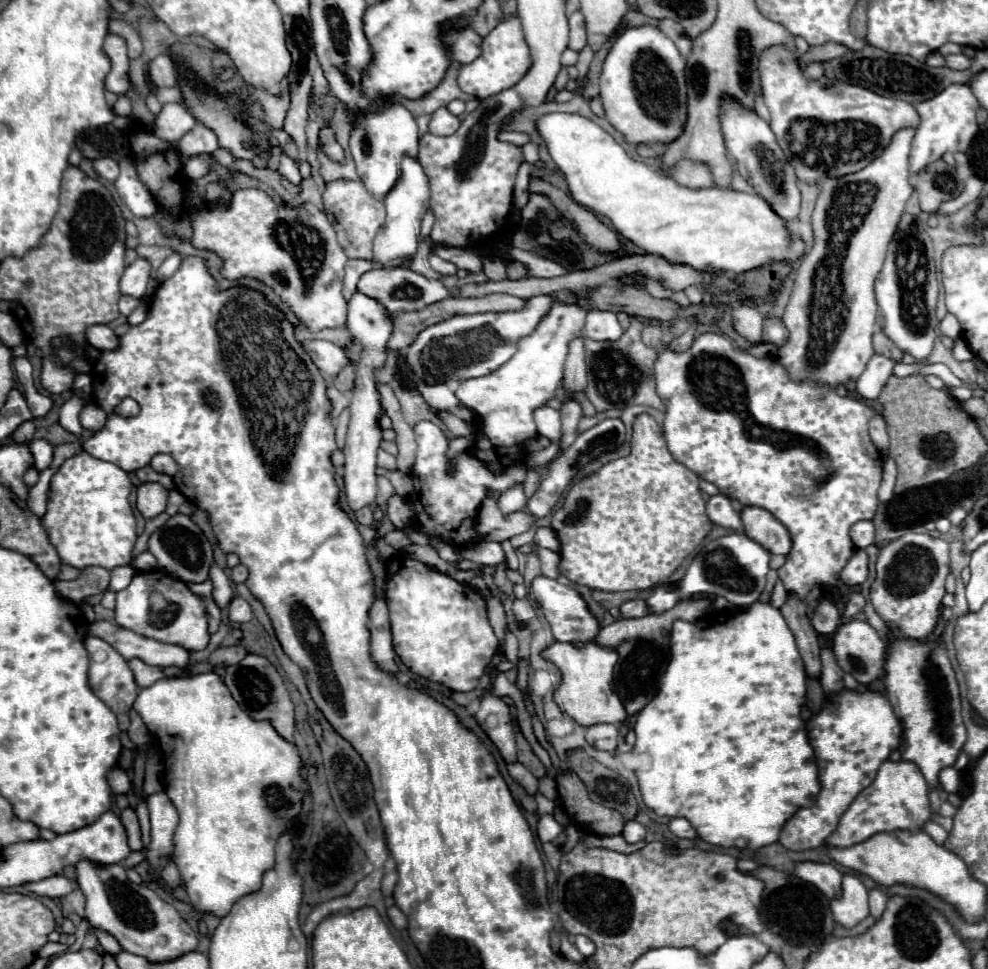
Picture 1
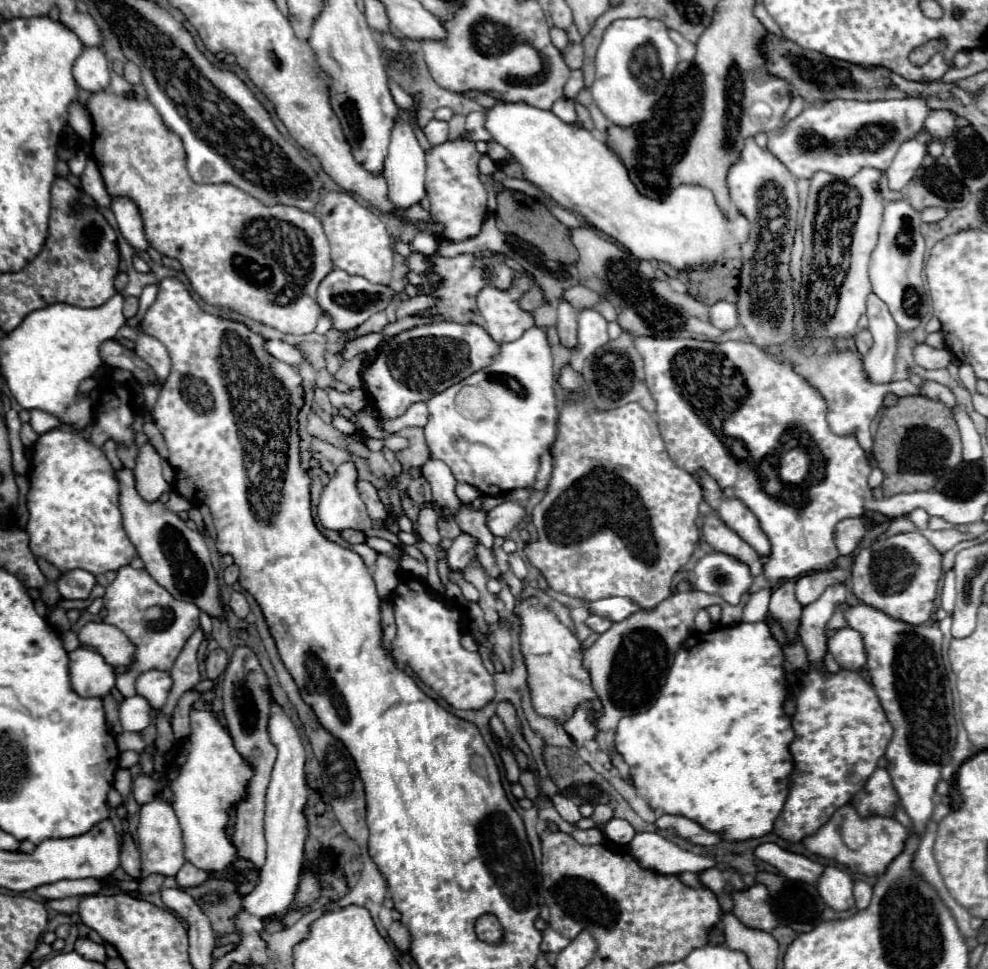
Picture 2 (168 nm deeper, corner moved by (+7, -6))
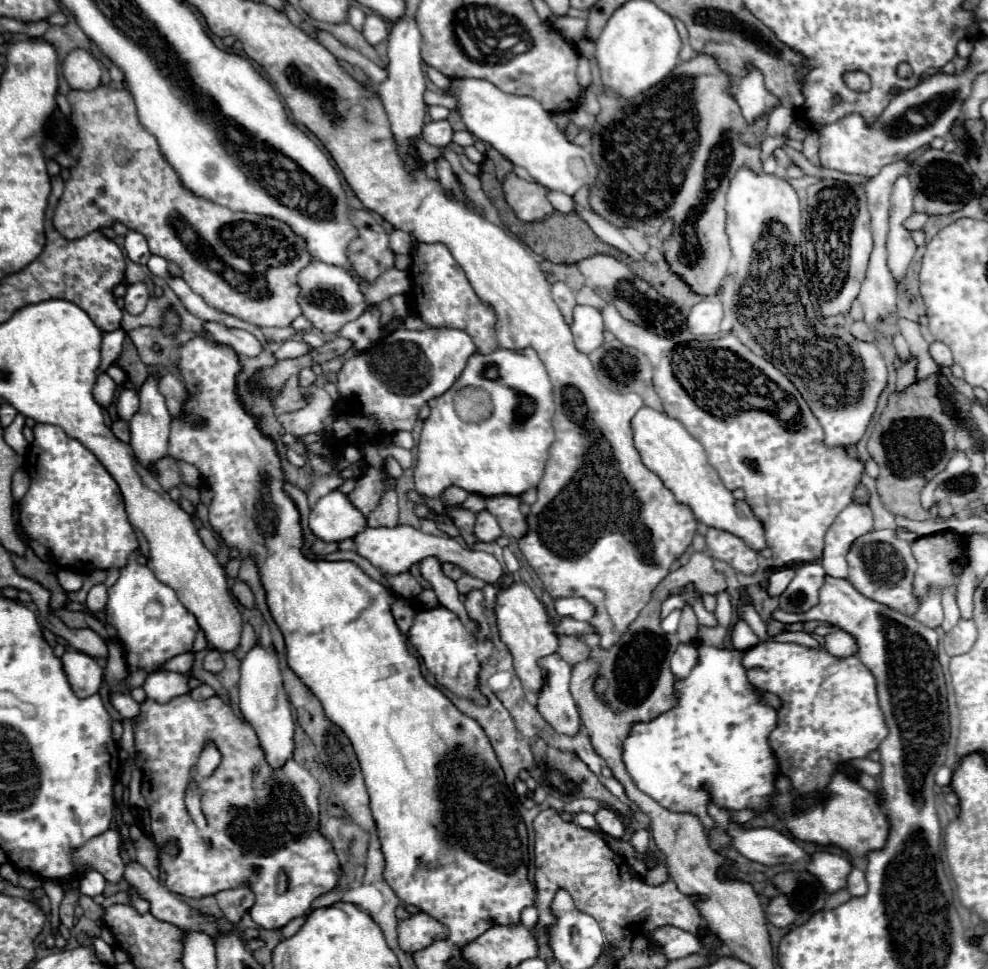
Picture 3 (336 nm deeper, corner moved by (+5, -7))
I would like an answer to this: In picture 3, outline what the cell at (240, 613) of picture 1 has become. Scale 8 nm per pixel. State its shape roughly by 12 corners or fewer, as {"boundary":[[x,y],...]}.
{"boundary":[[235,582],[233,596],[241,606],[253,608],[255,598],[245,582]]}

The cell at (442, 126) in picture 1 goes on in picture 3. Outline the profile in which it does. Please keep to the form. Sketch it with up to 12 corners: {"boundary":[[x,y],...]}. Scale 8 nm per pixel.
{"boundary":[[447,120],[423,126],[423,140],[445,148],[453,128]]}

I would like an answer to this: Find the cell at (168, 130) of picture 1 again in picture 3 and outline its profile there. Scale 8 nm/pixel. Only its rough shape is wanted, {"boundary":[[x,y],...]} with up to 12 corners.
{"boundary":[[71,90],[53,218],[119,220],[209,306],[303,314],[313,262],[281,220],[185,188],[127,90]]}

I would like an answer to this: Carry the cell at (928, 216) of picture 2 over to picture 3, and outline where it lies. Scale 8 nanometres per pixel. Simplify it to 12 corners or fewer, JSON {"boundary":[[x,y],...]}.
{"boundary":[[915,212],[905,220],[905,228],[921,230],[929,220],[929,214]]}

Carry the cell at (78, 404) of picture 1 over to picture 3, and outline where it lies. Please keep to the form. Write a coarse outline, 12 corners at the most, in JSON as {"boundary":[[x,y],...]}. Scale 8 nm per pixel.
{"boundary":[[123,328],[103,334],[101,364],[97,374],[107,372],[121,352]]}

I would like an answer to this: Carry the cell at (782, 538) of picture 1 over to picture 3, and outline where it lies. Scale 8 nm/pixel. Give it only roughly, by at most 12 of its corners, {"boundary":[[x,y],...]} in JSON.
{"boundary":[[645,406],[635,448],[699,522],[767,546],[681,422]]}

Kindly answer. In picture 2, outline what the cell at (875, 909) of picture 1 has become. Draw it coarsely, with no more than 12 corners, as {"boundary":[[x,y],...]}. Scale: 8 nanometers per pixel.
{"boundary":[[855,881],[857,909],[869,907],[871,889],[865,881]]}

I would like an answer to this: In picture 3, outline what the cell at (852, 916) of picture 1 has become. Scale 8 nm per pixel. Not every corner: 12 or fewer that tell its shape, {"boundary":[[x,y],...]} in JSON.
{"boundary":[[815,852],[807,864],[827,890],[847,888],[851,864],[831,852]]}

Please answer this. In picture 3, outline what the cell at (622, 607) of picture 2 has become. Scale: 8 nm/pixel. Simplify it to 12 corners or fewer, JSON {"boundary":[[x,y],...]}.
{"boundary":[[559,598],[559,616],[591,620],[597,608],[583,598]]}

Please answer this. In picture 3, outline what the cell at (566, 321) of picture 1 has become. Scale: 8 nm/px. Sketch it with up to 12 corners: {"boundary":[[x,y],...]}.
{"boundary":[[537,352],[473,354],[451,392],[491,394],[483,422],[429,402],[415,490],[521,496],[555,440]]}

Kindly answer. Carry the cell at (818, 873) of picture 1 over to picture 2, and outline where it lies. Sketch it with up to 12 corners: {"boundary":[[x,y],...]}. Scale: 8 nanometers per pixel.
{"boundary":[[761,843],[755,857],[791,881],[817,883],[823,865],[777,843]]}

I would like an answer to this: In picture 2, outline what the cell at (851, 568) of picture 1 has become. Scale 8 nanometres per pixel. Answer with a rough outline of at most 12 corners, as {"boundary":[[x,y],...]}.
{"boundary":[[843,569],[815,571],[795,581],[795,597],[807,607],[833,583],[845,583]]}

